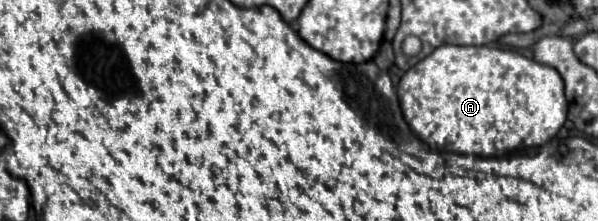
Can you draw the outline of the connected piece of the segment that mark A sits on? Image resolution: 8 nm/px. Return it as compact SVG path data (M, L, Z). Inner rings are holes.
M443 44L405 72L397 94L411 130L431 148L457 154L501 156L521 146L541 146L551 140L567 120L567 100L559 72L507 47Z

